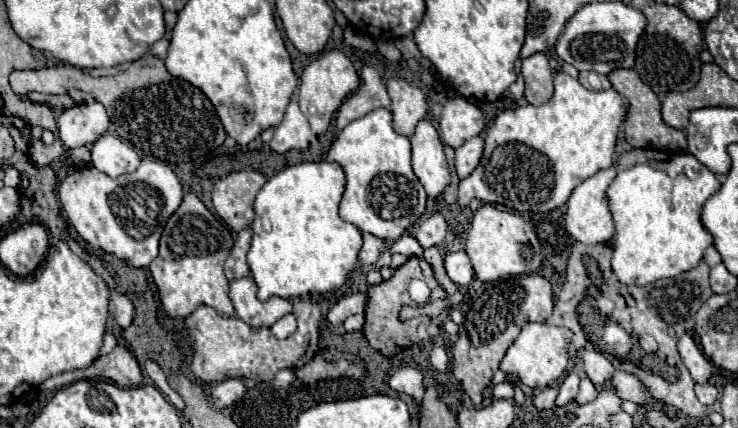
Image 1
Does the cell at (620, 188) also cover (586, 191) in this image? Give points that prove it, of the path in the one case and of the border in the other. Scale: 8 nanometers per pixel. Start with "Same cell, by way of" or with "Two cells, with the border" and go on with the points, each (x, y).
Two cells, with the border (612, 242), (616, 230), (606, 191), (611, 182), (617, 177), (617, 166)

